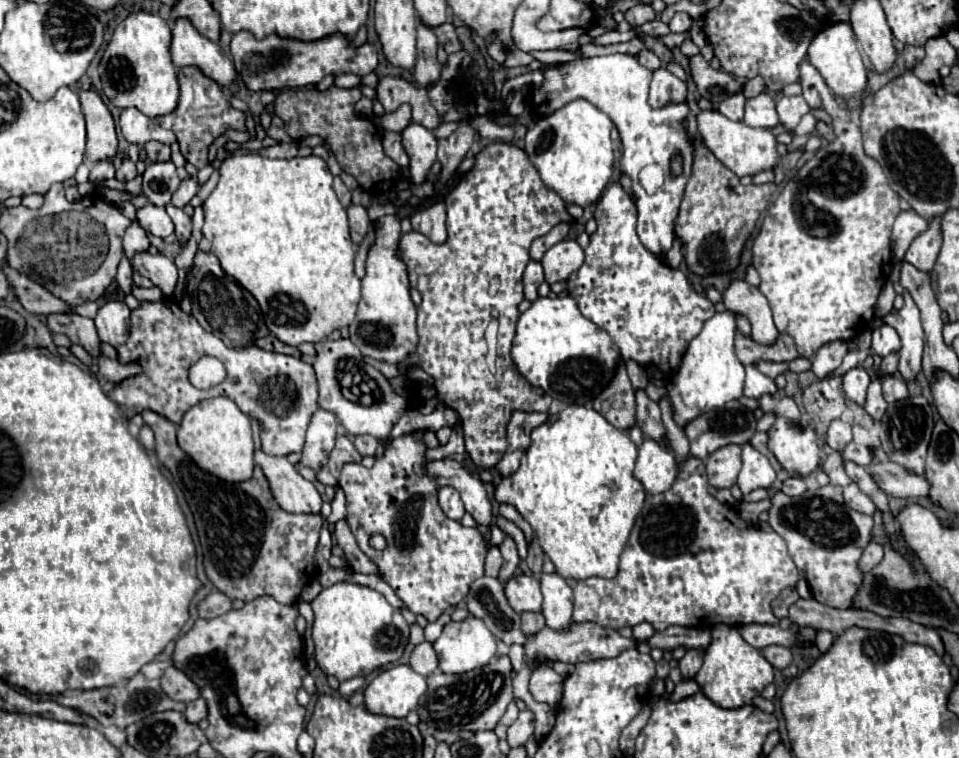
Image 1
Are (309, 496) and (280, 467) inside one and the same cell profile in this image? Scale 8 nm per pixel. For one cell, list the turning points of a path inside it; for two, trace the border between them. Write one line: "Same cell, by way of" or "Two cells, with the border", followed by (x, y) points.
Same cell, by way of (305, 489)

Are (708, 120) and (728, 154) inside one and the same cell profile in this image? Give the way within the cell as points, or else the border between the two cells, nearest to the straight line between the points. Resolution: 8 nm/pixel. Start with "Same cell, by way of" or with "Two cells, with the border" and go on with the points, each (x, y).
Same cell, by way of (727, 129)

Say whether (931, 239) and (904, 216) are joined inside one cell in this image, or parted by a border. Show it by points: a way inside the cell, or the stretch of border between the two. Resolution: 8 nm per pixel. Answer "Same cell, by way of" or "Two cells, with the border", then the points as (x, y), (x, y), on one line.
Two cells, with the border (904, 262), (905, 253), (909, 250), (911, 243), (921, 233), (923, 233), (923, 231), (926, 231), (929, 228), (930, 222)

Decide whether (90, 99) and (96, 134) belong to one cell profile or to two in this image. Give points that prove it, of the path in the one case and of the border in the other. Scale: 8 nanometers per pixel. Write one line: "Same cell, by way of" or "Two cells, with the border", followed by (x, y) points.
Same cell, by way of (91, 117)

